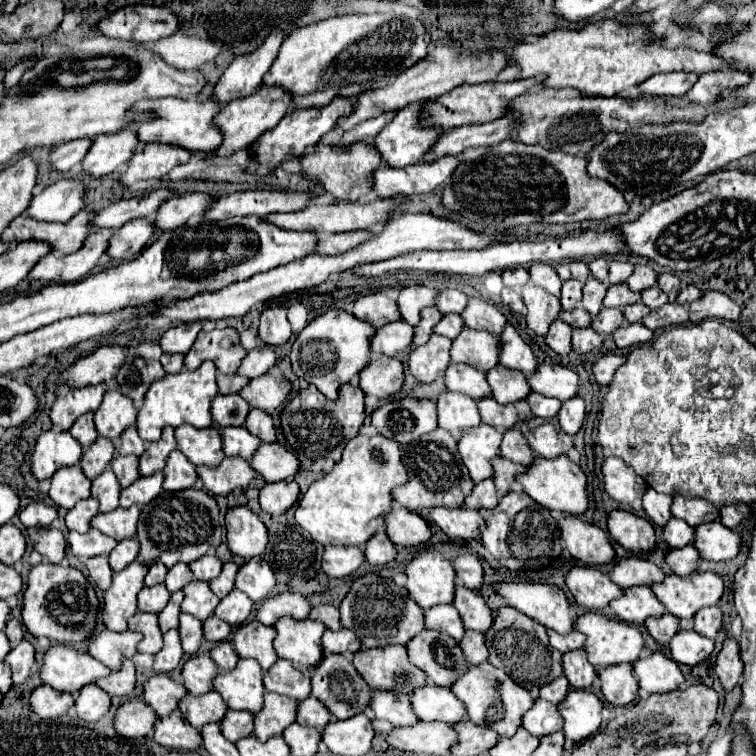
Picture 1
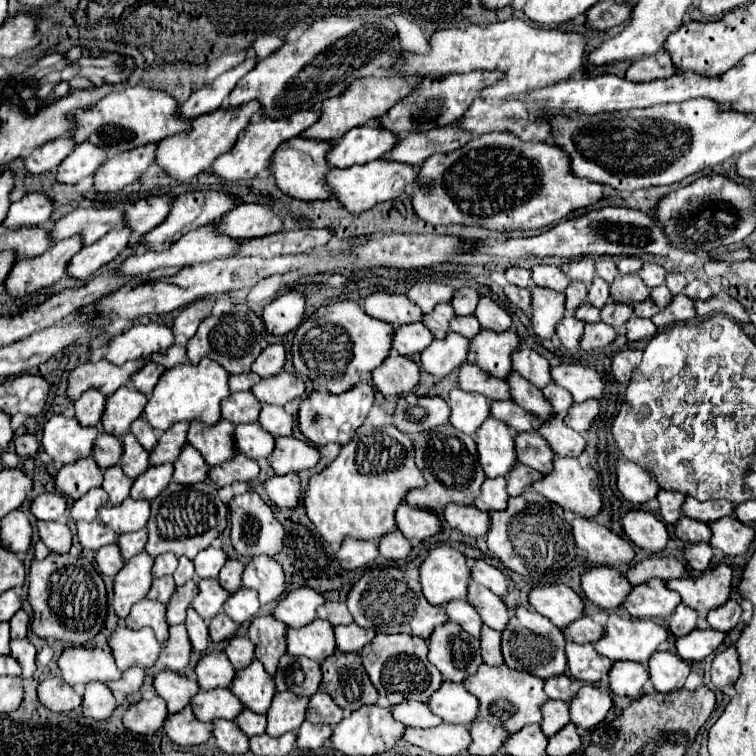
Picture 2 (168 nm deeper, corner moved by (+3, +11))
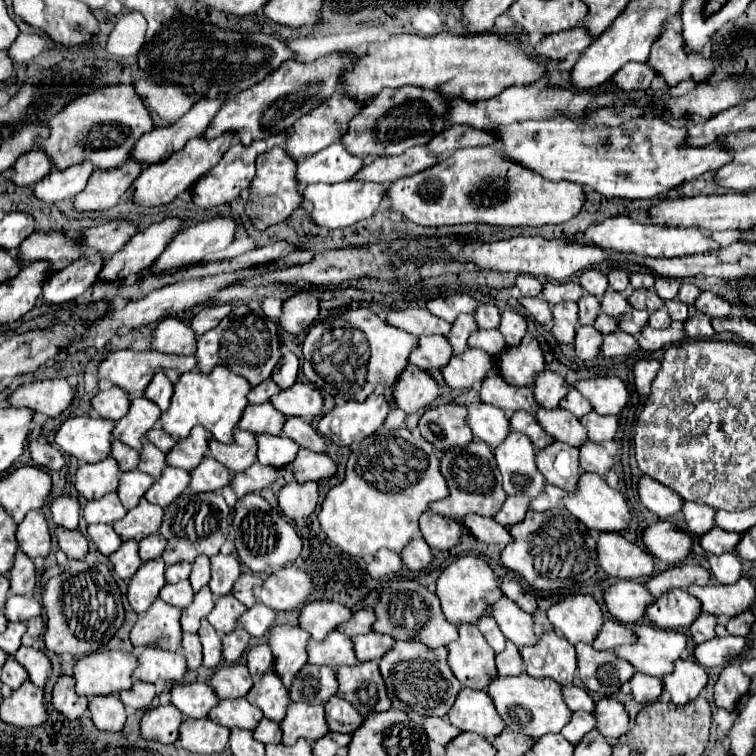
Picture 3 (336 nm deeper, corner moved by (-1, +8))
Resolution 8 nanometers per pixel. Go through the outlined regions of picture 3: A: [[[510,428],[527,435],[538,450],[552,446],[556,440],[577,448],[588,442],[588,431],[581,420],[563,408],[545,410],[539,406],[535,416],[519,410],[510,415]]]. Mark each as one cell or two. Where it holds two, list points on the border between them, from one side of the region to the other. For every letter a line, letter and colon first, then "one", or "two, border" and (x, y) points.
A: two, border (534, 416), (537, 422), (555, 440)

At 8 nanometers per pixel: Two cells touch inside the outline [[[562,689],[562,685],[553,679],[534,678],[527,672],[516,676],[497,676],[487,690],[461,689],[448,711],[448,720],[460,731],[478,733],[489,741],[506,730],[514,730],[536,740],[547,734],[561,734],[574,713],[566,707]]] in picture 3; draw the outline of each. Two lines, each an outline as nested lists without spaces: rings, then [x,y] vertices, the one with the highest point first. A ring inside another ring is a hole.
[[[527,672],[516,676],[497,676],[486,690],[499,715],[505,720],[508,730],[520,732],[533,739],[544,738],[547,734],[561,734],[568,726],[573,716],[573,711],[566,707],[562,693],[562,685],[550,678],[534,678]]]
[[[461,689],[448,711],[448,720],[460,731],[478,733],[489,741],[508,730],[486,690]]]

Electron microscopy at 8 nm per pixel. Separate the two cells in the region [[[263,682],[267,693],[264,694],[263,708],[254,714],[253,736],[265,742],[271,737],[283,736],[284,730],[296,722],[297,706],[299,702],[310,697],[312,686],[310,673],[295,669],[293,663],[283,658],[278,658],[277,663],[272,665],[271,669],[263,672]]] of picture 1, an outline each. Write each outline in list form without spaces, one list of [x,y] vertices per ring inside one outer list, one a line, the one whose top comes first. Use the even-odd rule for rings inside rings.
[[[278,658],[272,668],[263,672],[264,687],[267,692],[284,695],[302,702],[310,697],[311,675],[293,667],[288,659]]]
[[[267,692],[260,712],[254,714],[253,736],[260,741],[268,741],[277,735],[283,736],[284,730],[296,722],[299,701],[284,695]]]

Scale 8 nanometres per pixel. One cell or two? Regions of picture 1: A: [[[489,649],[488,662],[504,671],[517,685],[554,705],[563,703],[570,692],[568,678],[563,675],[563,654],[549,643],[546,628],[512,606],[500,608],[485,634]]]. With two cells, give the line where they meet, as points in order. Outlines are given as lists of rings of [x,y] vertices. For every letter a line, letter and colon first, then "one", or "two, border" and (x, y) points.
A: two, border (562, 675), (557, 676), (543, 686), (538, 691), (538, 696)

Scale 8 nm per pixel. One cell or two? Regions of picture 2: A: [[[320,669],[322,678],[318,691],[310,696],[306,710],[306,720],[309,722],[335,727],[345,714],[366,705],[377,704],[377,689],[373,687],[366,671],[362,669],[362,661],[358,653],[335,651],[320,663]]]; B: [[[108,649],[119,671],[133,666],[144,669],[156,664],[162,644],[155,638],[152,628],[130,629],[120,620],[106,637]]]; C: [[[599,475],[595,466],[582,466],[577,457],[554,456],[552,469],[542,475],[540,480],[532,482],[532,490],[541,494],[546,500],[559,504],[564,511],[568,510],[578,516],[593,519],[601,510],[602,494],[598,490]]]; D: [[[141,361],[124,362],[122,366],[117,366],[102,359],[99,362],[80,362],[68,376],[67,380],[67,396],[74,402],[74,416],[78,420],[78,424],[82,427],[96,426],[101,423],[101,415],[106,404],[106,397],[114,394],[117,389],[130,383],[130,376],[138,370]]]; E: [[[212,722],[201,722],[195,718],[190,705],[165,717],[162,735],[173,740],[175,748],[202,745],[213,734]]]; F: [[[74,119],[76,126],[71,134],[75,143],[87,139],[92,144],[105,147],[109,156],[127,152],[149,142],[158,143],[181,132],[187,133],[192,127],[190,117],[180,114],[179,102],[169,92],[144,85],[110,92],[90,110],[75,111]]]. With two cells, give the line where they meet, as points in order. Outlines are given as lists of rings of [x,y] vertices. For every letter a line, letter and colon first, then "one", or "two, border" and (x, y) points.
A: two, border (318, 691), (324, 691), (345, 713)
B: one
C: one
D: two, border (105, 397), (98, 390), (92, 388), (85, 391), (75, 401)
E: one
F: one

